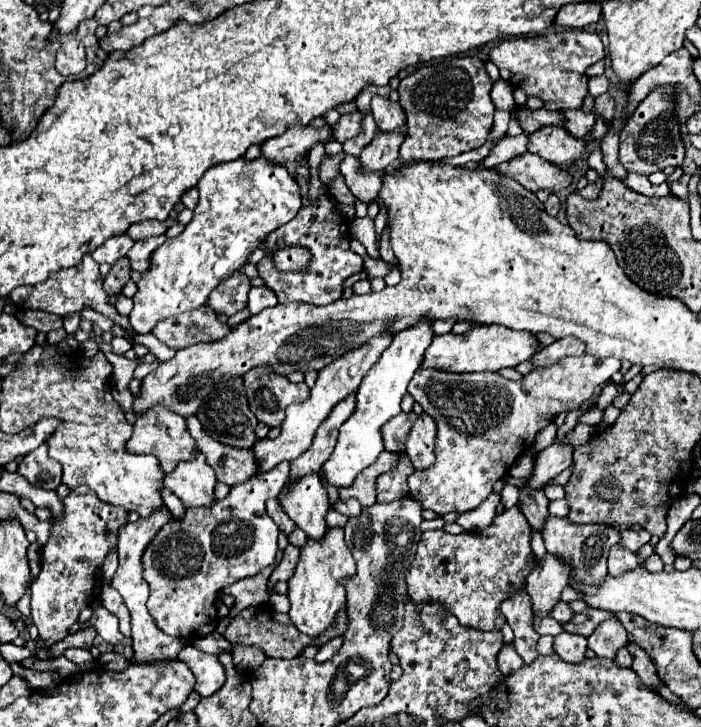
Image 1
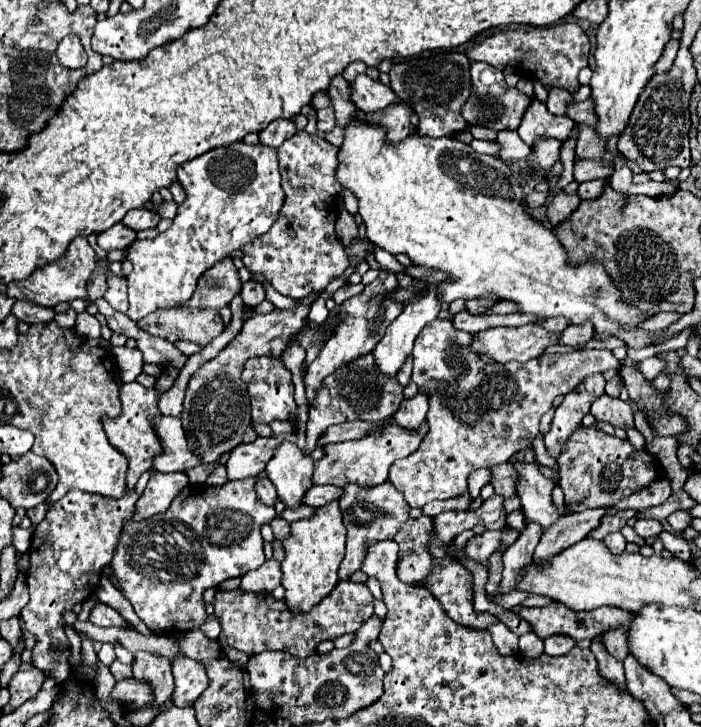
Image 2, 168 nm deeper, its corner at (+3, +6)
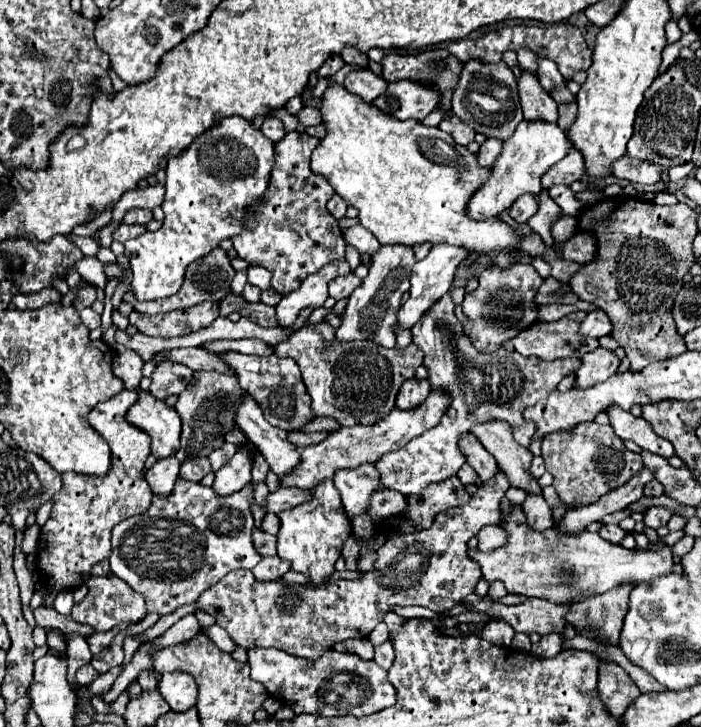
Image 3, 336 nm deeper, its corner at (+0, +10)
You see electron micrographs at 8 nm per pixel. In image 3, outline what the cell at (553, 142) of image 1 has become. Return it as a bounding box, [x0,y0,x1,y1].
[518,71,558,123]

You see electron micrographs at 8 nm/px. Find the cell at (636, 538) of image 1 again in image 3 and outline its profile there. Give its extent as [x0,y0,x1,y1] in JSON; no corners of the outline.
[644,505,674,529]

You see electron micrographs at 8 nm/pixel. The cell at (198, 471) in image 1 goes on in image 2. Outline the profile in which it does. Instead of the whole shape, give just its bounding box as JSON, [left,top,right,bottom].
[153,417,201,473]

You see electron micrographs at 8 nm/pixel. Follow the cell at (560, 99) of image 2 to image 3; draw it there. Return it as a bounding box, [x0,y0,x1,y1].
[536,57,564,91]

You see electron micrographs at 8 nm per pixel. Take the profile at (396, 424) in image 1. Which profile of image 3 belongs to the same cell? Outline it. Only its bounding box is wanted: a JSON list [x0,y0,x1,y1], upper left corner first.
[288,431,328,447]

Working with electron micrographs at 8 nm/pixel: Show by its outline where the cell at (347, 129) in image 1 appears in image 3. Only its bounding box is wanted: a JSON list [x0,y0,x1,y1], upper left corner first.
[296,107,320,127]

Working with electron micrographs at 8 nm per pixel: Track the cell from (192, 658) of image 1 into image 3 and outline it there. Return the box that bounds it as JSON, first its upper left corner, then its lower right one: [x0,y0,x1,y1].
[158,673,198,711]

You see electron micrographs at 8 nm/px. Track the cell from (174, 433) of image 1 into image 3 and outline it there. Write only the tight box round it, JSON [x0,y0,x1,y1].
[36,391,152,607]

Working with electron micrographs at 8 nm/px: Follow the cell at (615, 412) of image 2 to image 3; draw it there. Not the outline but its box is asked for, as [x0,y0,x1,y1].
[608,407,674,459]

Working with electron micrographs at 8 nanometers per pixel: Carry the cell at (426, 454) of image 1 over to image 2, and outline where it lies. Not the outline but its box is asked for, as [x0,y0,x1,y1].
[393,393,429,431]

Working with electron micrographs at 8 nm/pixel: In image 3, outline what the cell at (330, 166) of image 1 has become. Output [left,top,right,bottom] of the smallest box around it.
[232,131,344,295]

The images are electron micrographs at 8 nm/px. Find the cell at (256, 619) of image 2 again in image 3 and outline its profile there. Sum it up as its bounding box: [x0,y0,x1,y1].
[196,471,510,661]

